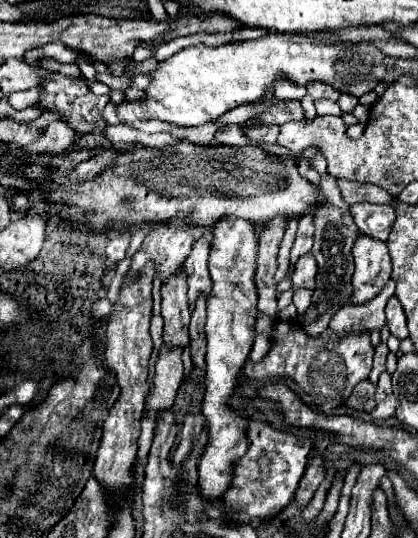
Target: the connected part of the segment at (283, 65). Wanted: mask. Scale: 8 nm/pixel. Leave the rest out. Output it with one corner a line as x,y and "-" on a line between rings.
273,32
253,42
241,42
241,44
231,42
231,44
223,44
215,48
209,48
203,44
189,46
161,60
159,66
151,72
153,82
143,90
143,98
137,102
119,104
117,116
123,124
131,124
135,120
157,118
175,126
201,126
205,122
217,120
217,116
245,102
253,102
261,98
265,94
265,86
273,86
277,76
285,76
299,86
307,86
309,82
323,82
323,84
337,88
339,92
361,96
365,92
375,90
375,82
387,72
383,66
383,60
385,60
385,54
367,42
333,44
333,42
321,42
321,40
307,38
307,36
287,36
287,34
273,34

